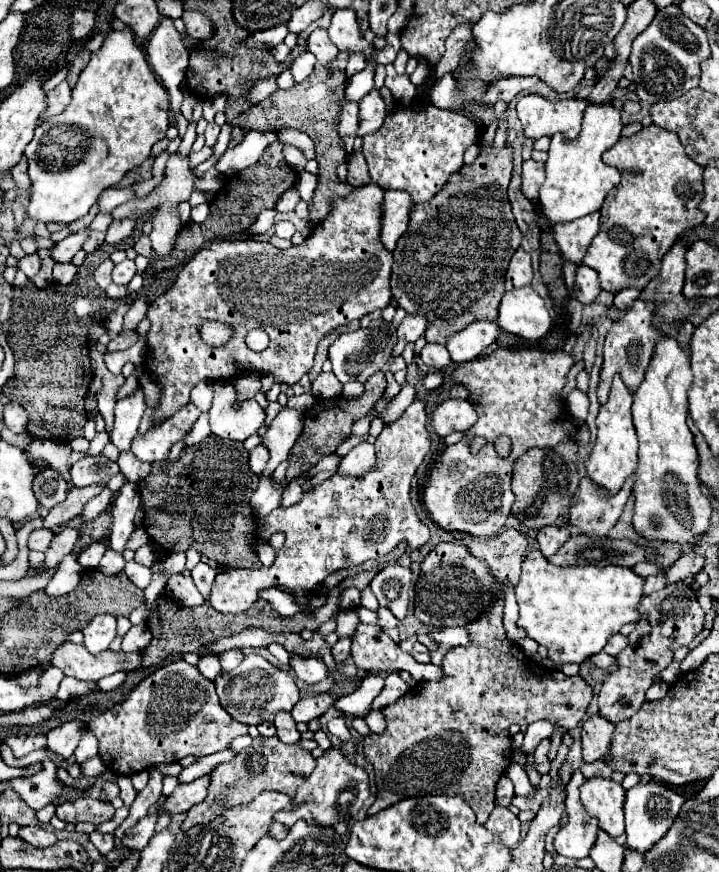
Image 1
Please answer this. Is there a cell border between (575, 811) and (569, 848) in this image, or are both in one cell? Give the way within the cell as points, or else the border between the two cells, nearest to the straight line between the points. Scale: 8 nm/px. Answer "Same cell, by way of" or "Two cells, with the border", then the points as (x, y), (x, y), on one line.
Same cell, by way of (572, 832)

